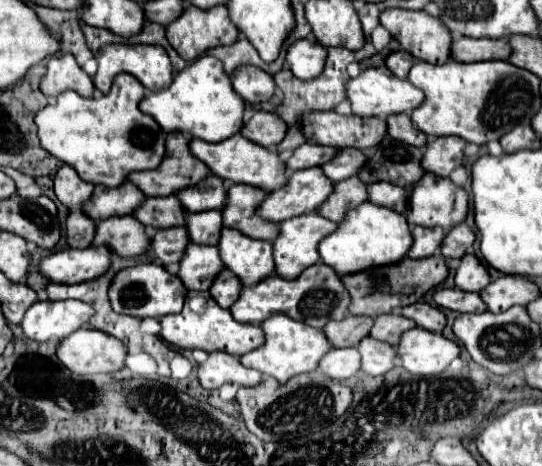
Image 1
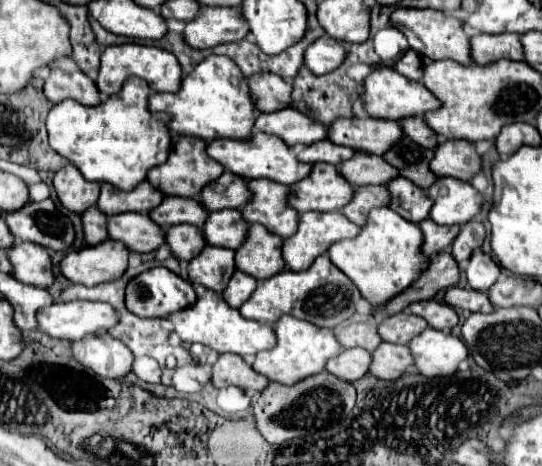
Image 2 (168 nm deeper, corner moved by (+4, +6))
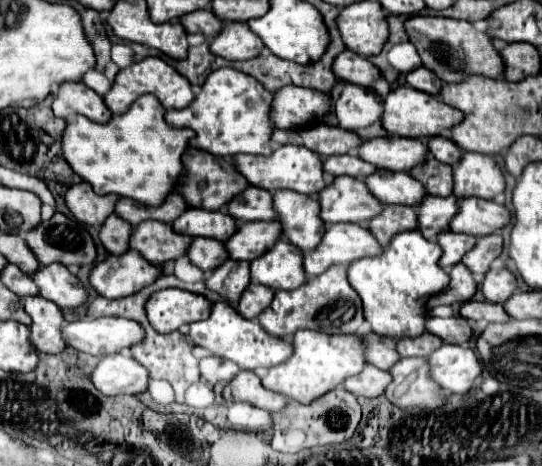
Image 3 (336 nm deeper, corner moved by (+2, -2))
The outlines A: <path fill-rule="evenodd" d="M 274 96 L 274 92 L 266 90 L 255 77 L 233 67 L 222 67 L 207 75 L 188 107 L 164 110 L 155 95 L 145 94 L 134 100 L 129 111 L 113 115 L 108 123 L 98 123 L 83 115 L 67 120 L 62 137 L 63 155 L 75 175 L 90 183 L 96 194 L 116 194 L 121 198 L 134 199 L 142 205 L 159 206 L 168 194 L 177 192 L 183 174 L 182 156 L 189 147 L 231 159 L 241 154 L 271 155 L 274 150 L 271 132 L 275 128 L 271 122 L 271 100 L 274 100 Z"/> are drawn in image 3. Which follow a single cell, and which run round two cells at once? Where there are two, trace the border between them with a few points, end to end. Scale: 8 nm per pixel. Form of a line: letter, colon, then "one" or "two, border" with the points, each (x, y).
A: two, border (165, 110), (164, 118), (170, 124), (189, 127), (194, 132), (188, 143), (190, 146)

